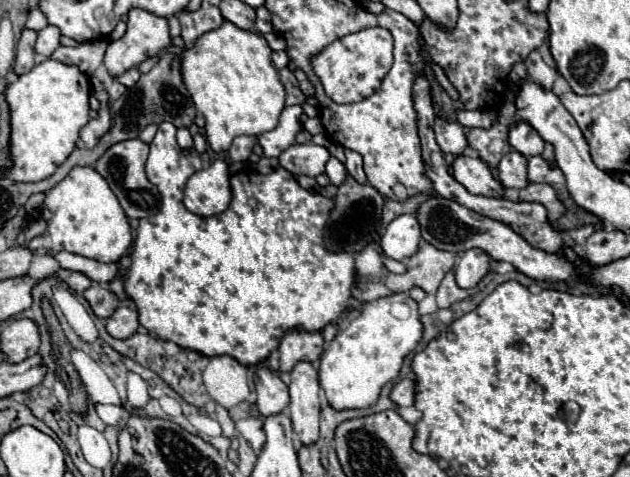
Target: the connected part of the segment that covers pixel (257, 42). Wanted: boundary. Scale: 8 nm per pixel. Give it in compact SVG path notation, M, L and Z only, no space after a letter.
M224 21L218 29L212 29L196 39L190 49L182 51L182 81L188 89L196 109L206 119L206 139L216 153L230 149L232 139L238 135L260 135L276 127L278 117L284 109L284 85L280 81L278 69L270 61L272 49L260 33L250 33L236 27L230 21Z

